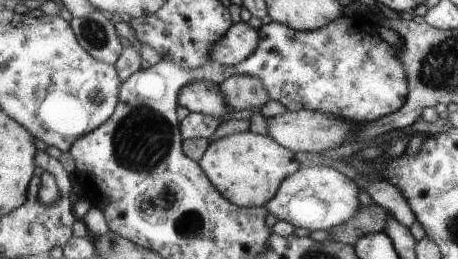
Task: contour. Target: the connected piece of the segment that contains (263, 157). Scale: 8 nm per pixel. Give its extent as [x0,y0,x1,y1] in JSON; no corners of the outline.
[200,130,302,208]

